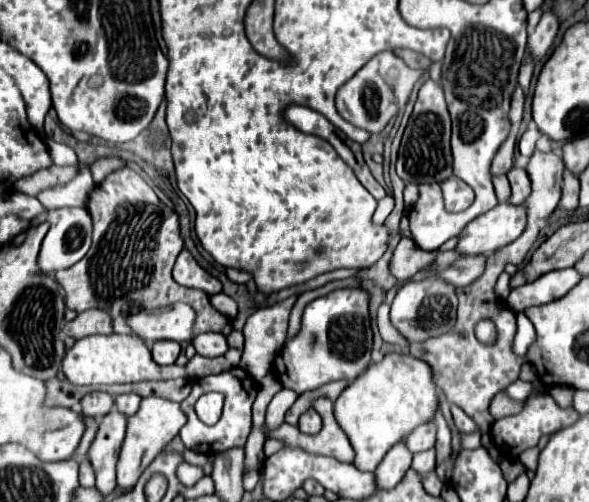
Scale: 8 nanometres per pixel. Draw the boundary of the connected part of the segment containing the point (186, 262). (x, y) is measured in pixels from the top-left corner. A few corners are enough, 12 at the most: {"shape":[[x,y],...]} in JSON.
{"shape":[[188,250],[174,264],[182,286],[218,294],[222,284],[200,268]]}

